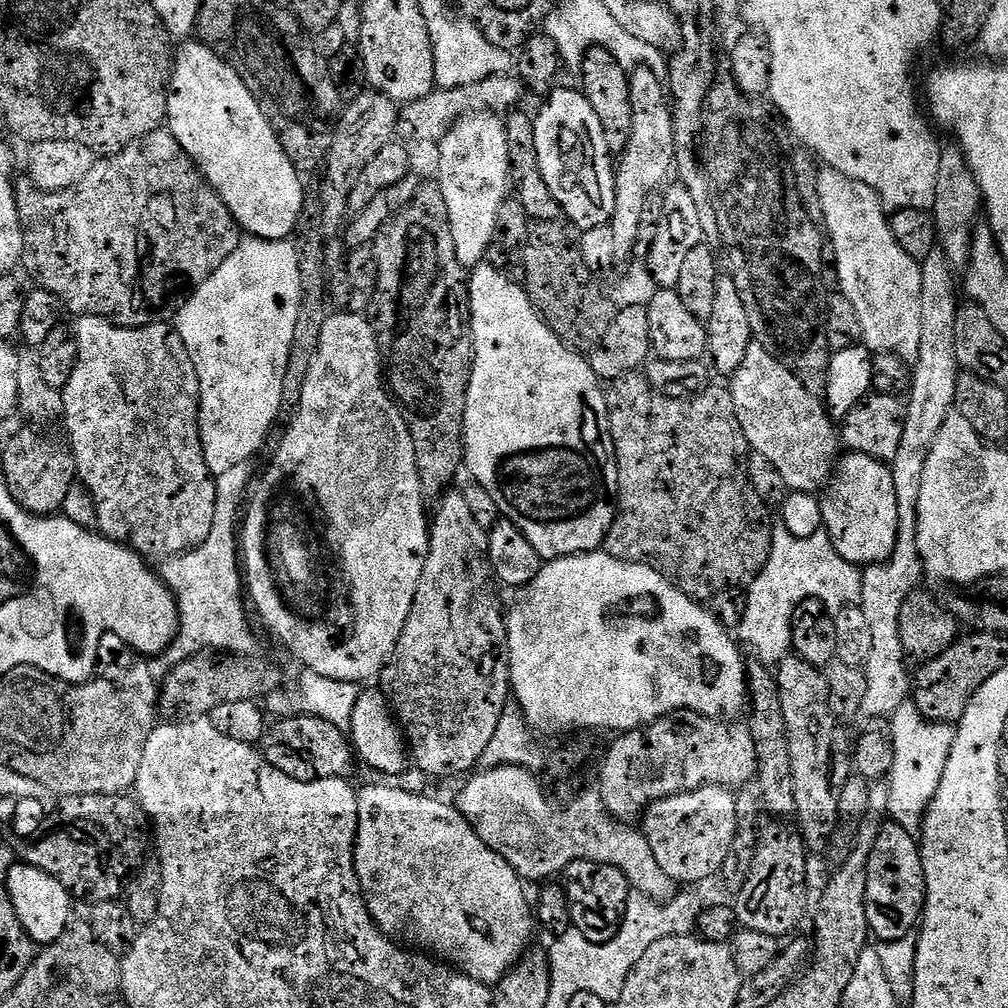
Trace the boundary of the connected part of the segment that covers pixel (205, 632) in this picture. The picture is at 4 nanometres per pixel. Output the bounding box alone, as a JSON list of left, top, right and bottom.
[158,463,257,654]

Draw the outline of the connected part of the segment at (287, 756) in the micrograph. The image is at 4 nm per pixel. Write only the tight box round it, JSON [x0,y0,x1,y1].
[262,716,354,780]

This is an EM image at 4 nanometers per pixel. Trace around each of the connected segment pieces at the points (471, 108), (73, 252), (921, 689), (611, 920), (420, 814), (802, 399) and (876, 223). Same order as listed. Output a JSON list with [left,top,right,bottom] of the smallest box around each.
[[397,75,526,146],[22,130,242,328],[914,646,998,725],[562,860,630,944],[356,788,534,986],[730,349,842,493],[816,170,923,362]]

